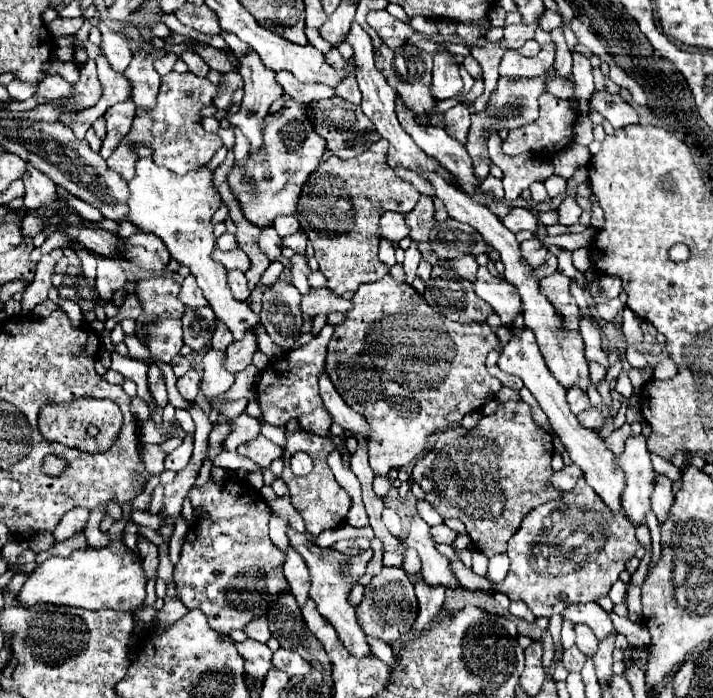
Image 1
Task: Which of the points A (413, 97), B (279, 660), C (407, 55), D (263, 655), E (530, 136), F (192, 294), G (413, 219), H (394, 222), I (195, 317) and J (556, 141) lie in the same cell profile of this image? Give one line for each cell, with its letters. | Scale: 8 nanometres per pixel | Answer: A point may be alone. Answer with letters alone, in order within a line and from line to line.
A C
B
D
E J
F
G
H
I

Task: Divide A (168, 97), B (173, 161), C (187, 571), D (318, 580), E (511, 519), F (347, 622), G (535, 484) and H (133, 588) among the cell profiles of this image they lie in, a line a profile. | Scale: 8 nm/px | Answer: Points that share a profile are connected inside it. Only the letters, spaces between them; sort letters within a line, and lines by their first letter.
A B
C
D F
E G
H

